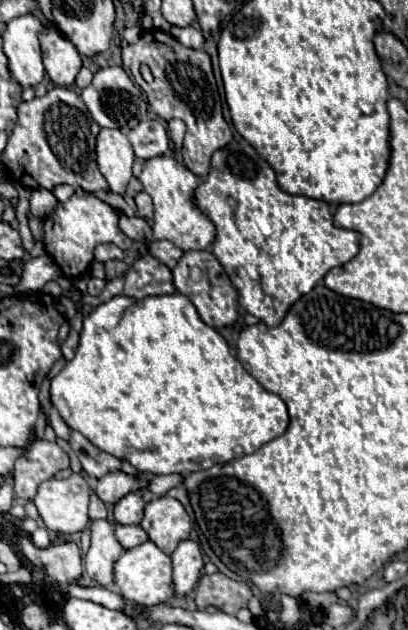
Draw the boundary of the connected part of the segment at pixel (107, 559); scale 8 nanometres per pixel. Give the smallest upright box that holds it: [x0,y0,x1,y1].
[84,520,124,586]

